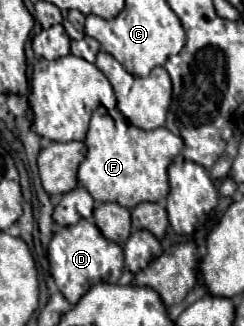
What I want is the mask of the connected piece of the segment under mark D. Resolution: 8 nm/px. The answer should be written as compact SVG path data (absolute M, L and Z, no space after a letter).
M81 220L73 226L61 228L53 238L47 248L49 256L49 272L61 290L61 294L71 302L77 304L79 298L95 284L107 282L107 284L117 284L123 272L123 248L115 242L109 242L97 226L93 226L91 220Z

